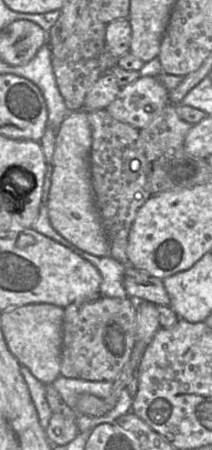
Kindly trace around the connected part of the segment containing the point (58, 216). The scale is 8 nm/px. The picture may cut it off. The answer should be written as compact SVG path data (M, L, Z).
M86 110L70 112L55 137L51 186L47 208L51 226L81 250L98 257L109 257L110 243L95 203L91 184L90 151L92 131Z

